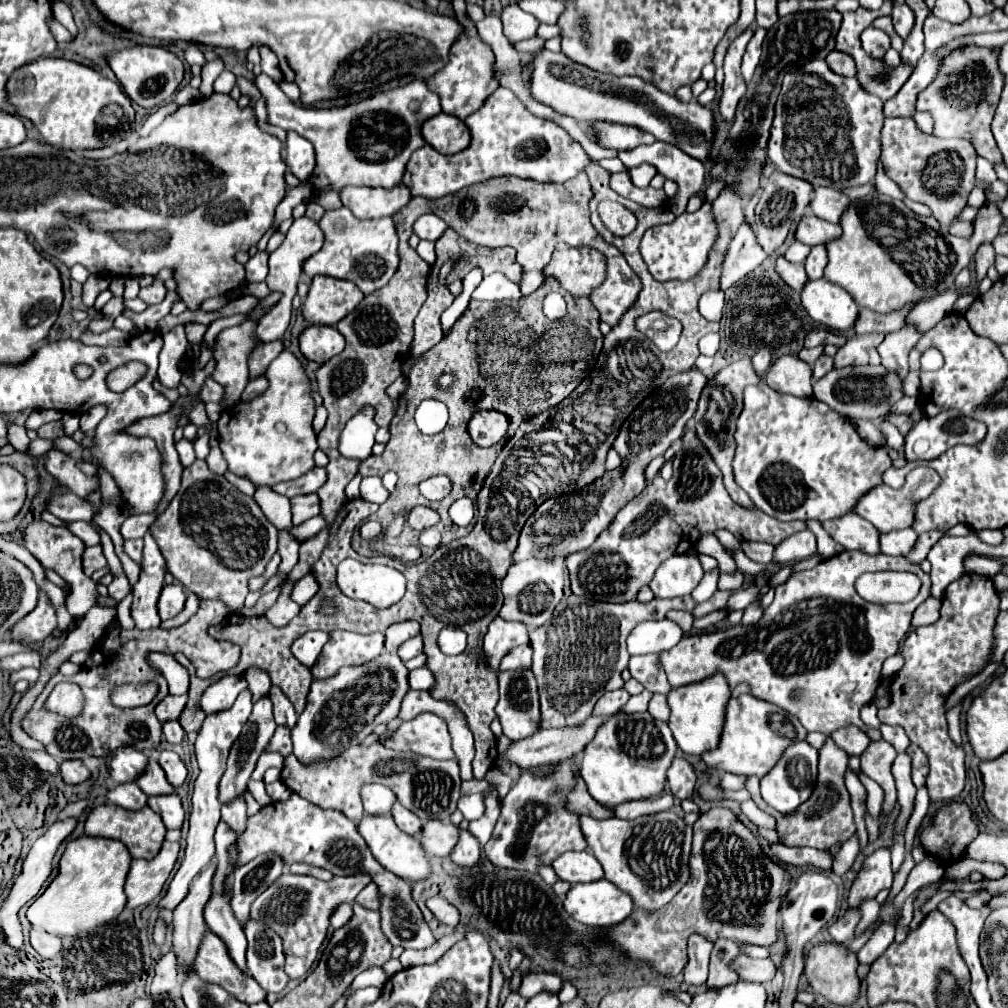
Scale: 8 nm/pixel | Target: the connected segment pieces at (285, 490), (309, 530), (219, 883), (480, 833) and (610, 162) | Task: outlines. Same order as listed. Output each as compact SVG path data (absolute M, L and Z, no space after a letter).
M311 468L307 474L295 478L295 480L289 480L289 482L279 482L273 486L275 492L279 494L285 494L287 498L291 496L297 496L297 494L311 494L311 492L317 492L327 480L327 474L325 474L325 468Z
M315 516L315 518L305 520L305 522L299 524L299 526L291 526L289 532L291 532L291 536L293 536L297 542L303 542L303 540L315 536L321 528L323 528L323 518L321 518L321 516Z
M220 821L214 834L214 842L217 844L217 872L213 878L213 892L219 892L223 888L223 876L227 876L227 848L235 840L235 834L231 828L223 821Z
M493 786L493 792L491 794L483 794L485 796L485 814L477 820L477 822L469 822L469 832L479 840L481 846L485 845L485 842L491 838L491 832L493 832L493 826L499 818L499 794Z
M618 157L614 159L602 159L599 161L595 161L591 158L591 162L599 164L606 170L609 170L611 173L618 173L627 170L627 167L622 163L622 161Z

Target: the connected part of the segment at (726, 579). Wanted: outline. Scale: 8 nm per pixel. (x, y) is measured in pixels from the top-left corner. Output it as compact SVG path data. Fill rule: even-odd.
M741 572L737 576L727 576L727 574L719 576L719 590L733 592L733 590L737 590L741 586L743 586L743 574Z

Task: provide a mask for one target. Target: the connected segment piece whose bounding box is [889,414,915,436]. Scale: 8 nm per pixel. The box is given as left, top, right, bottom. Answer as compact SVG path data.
M895 414L895 416L889 416L889 422L895 424L903 436L907 436L909 428L913 428L913 424L915 424L915 422L911 420L911 416L907 416L907 414Z

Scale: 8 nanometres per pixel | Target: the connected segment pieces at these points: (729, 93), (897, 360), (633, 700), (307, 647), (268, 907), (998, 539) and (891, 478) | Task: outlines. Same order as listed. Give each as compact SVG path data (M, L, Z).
M753 26L743 32L743 36L739 36L739 40L733 40L731 48L727 50L725 56L725 82L723 82L723 94L721 94L721 102L719 102L719 112L725 120L731 120L735 114L735 108L739 104L739 100L745 94L745 80L741 76L741 58L745 54L745 46L751 40L751 30Z
M903 326L901 330L887 334L885 340L881 342L881 346L877 348L885 370L895 372L901 382L905 380L905 376L909 372L907 356L919 338L921 338L921 334L913 326Z
M643 690L643 692L637 694L637 696L631 696L629 702L621 708L621 712L631 714L631 712L643 712L643 710L647 710L647 704L649 704L651 696L653 696L653 694L651 694L649 690Z
M311 630L311 632L299 636L299 638L293 642L291 652L293 652L293 656L295 656L301 664L305 664L307 668L311 668L311 664L315 664L317 656L321 654L321 650L323 650L323 646L325 646L327 640L329 640L327 632Z
M285 872L275 884L271 884L253 904L251 918L263 920L271 926L281 938L285 948L285 974L289 978L301 978L313 966L317 952L327 936L329 916L333 908L341 902L351 902L355 896L371 882L367 872L359 872L355 876L333 876L329 882L323 882L313 876L295 876Z
M983 528L983 530L975 530L975 534L979 536L981 542L985 544L1001 544L1003 542L1003 532L1001 530L989 530L989 528Z
M909 462L909 464L903 466L903 468L893 468L893 466L891 466L891 468L883 474L883 484L891 486L891 488L901 488L901 486L905 484L905 476L913 470L913 466L917 466L917 464Z

